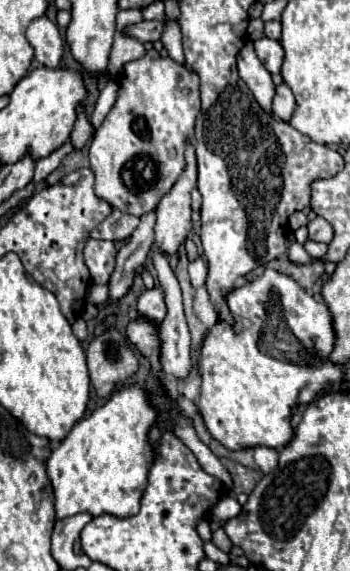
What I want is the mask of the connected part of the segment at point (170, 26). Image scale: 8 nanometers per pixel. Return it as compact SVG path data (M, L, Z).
M168 20L166 29L161 36L163 47L168 51L169 57L179 64L185 64L182 46L182 34L177 21Z

